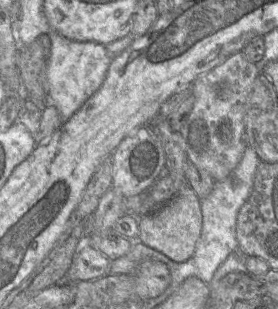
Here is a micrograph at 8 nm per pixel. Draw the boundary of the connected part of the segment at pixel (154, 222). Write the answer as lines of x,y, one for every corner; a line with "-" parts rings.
189,186
183,187
158,210
138,218
139,237
136,241
163,253
175,262
188,260
195,251
202,230
200,199

